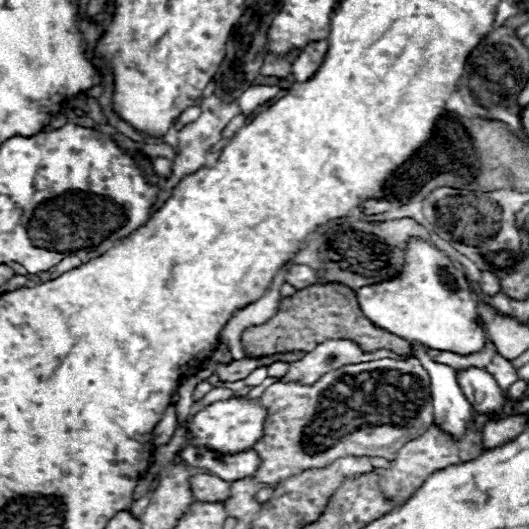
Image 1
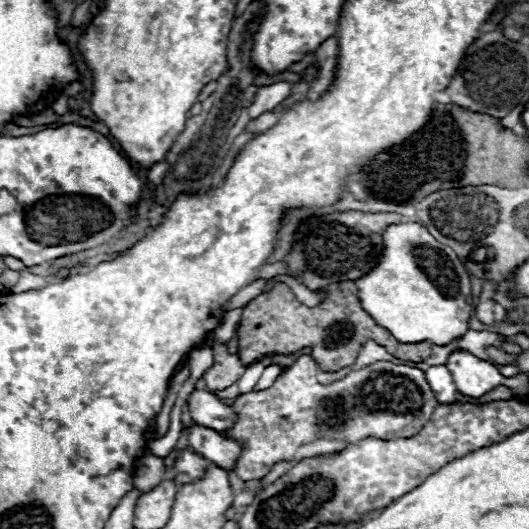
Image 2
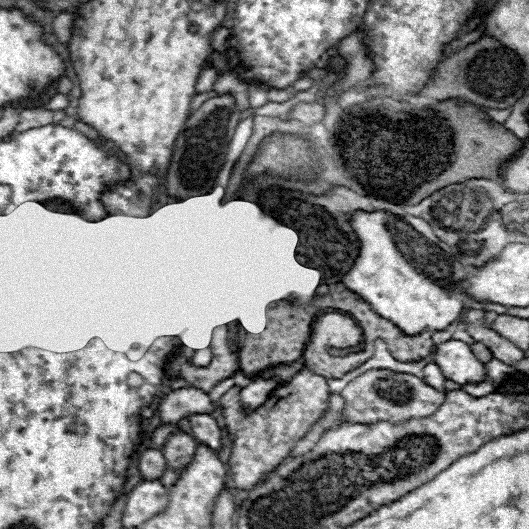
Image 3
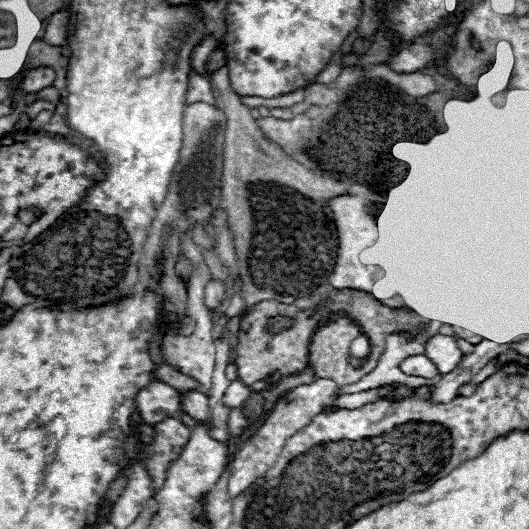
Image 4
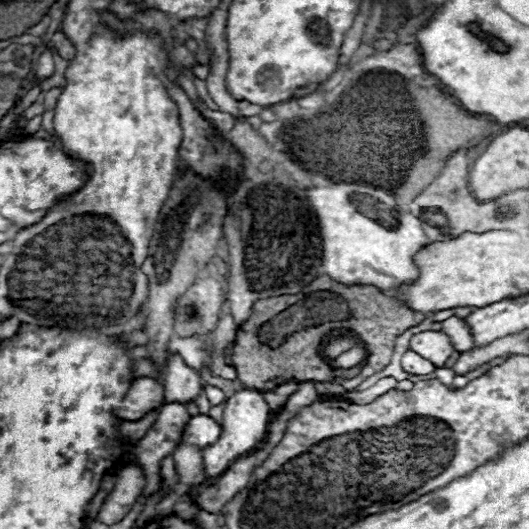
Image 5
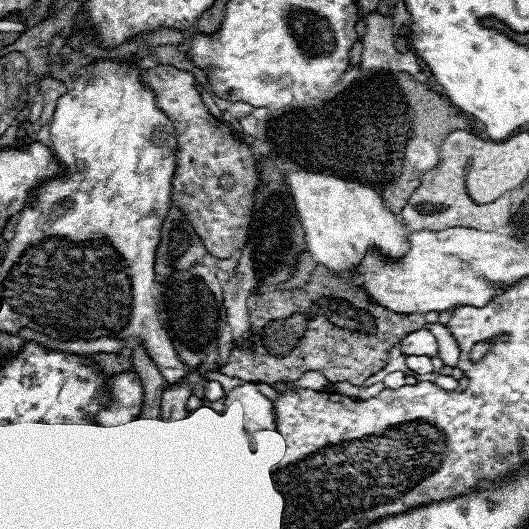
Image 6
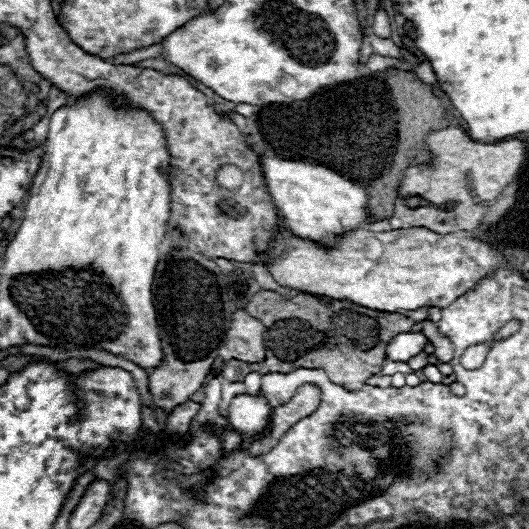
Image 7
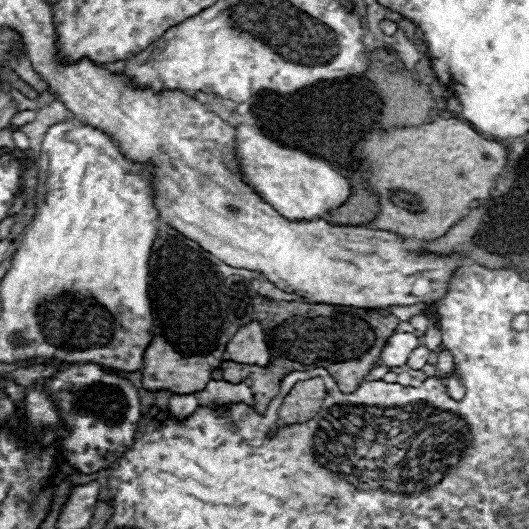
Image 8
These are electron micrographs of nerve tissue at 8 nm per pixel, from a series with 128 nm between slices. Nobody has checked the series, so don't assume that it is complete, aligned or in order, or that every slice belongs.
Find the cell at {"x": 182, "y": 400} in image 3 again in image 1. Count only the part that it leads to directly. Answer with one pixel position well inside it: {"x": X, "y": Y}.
{"x": 228, "y": 428}

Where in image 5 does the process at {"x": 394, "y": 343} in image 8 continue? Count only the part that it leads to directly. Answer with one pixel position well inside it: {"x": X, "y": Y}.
{"x": 438, "y": 347}

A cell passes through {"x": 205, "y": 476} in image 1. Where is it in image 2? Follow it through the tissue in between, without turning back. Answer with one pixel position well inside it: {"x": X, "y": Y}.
{"x": 191, "y": 468}

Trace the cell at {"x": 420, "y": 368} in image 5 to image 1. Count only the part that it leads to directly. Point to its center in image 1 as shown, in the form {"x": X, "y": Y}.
{"x": 452, "y": 412}

